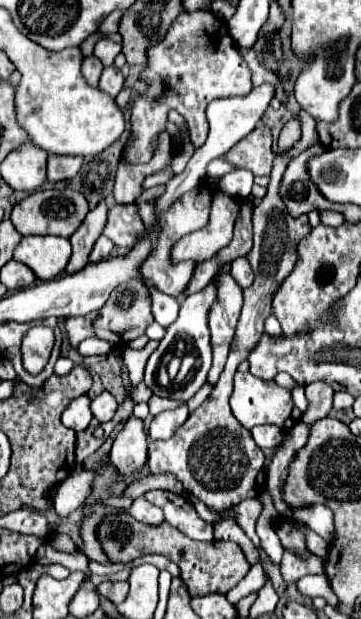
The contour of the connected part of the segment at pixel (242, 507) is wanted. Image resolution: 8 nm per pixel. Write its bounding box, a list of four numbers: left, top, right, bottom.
[225,498,261,546]

